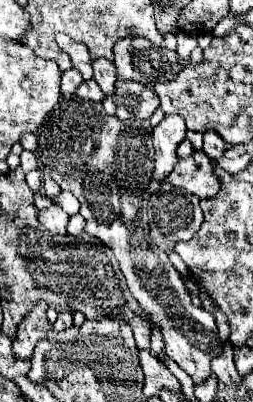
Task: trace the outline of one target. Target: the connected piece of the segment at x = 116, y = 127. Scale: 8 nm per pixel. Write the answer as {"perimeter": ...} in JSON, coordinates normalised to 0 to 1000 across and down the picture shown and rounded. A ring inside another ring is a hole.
{"perimeter":[[[281,241],[281,246],[233,251],[225,271],[186,286],[170,316],[154,321],[154,366],[138,386],[146,386],[146,400],[194,425],[202,445],[241,465],[241,475],[281,475],[312,495],[320,505],[312,530],[344,550],[336,575],[399,595],[407,609],[455,624],[455,639],[478,679],[494,684],[502,714],[549,754],[549,769],[557,769],[549,784],[581,789],[597,813],[605,808],[636,813],[660,888],[684,893],[715,918],[731,918],[763,938],[763,948],[787,958],[834,933],[834,893],[866,883],[866,868],[881,868],[881,853],[866,848],[842,784],[755,754],[755,734],[715,684],[676,659],[660,629],[613,614],[589,595],[581,500],[597,490],[589,455],[597,455],[605,396],[613,396],[597,321],[605,316],[589,311],[589,301],[478,301],[455,286],[423,286],[399,256],[360,256],[312,241]]]}

